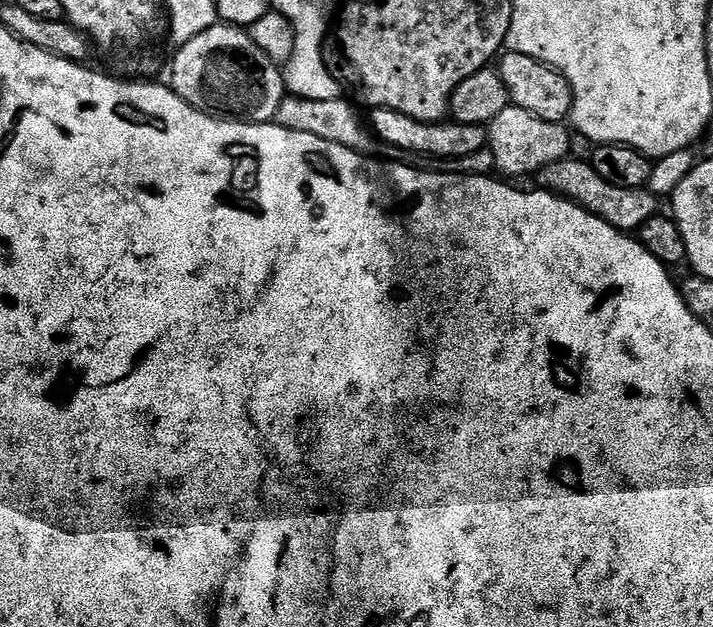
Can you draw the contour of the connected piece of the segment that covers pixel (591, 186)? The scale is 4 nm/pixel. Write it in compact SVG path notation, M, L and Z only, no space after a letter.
M569 158L554 162L538 174L539 180L541 189L554 192L566 200L573 200L579 208L602 218L602 222L625 234L635 233L643 224L650 222L650 218L658 215L658 198L649 188L625 190L623 186L614 186L614 182L606 182L606 178L602 178L602 174L598 174L598 170L594 170L587 159Z

